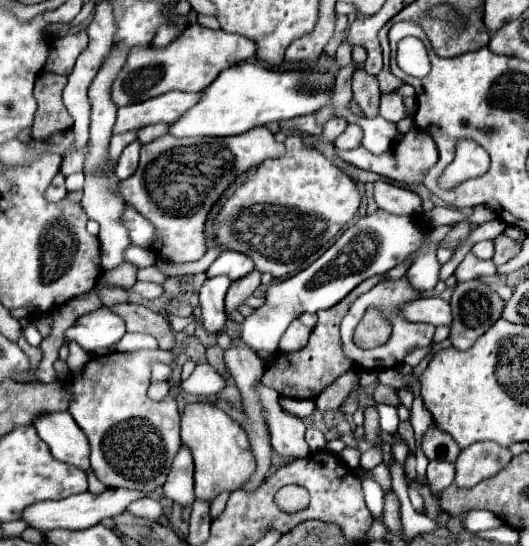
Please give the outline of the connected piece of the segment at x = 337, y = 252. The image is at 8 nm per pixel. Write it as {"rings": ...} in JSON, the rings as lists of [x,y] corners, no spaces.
{"rings":[[[377,209],[375,213],[361,217],[355,225],[351,225],[333,247],[329,247],[315,263],[311,263],[305,271],[273,283],[265,293],[265,303],[255,309],[243,321],[241,339],[253,347],[255,351],[277,351],[279,339],[283,331],[303,313],[317,313],[321,309],[331,309],[345,295],[349,295],[361,281],[367,277],[387,273],[409,255],[415,255],[413,265],[407,271],[409,281],[419,291],[431,291],[437,285],[439,261],[435,257],[437,245],[427,243],[423,221],[419,217],[407,215],[389,215],[387,211]]]}

